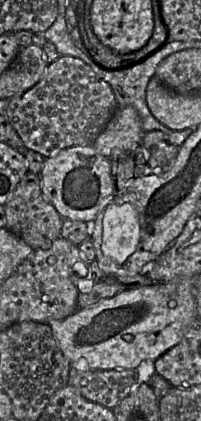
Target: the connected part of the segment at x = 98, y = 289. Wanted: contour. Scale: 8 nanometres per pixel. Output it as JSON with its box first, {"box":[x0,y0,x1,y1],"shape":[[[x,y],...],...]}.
{"box":[78,260,155,309],"shape":[[[97,260],[91,261],[91,270],[93,287],[90,292],[79,294],[78,309],[95,305],[101,300],[113,297],[122,291],[155,283],[142,273],[129,276],[107,274],[100,268]]]}

